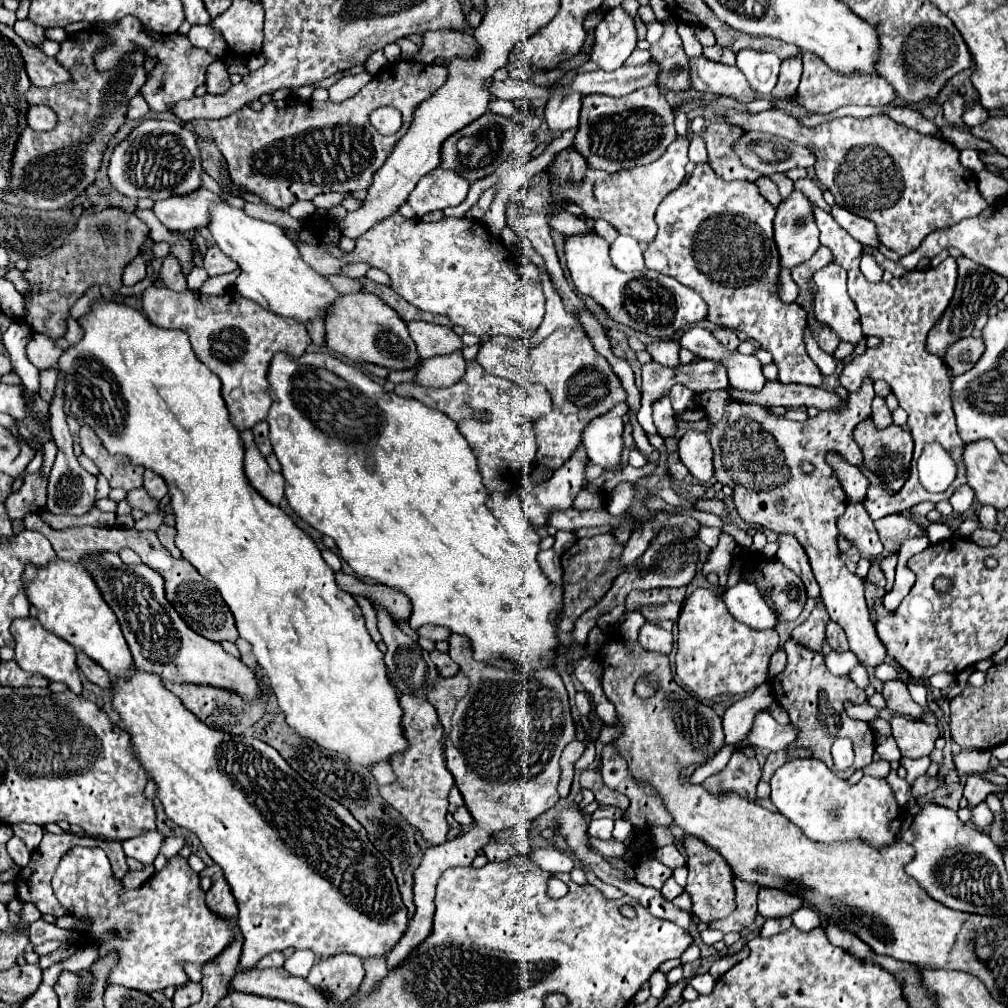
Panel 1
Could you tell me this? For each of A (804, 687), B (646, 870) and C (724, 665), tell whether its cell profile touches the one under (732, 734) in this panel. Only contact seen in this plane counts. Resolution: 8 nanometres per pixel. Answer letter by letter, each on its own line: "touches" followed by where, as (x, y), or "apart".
A: touches (771, 690)
B: apart
C: touches (751, 691)

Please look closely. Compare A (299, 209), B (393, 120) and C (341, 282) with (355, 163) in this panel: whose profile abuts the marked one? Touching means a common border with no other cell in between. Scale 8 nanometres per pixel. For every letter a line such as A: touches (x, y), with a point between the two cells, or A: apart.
A: touches (298, 200)
B: touches (376, 128)
C: apart

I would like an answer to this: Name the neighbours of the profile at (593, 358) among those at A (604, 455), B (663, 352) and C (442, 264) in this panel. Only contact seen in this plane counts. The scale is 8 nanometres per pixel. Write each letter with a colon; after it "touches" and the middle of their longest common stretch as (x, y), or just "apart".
A: touches (597, 416)
B: apart
C: touches (509, 336)

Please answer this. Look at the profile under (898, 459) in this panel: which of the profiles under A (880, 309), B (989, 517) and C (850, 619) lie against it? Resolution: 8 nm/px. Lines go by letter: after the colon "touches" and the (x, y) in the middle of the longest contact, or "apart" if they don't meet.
A: touches (910, 467)
B: apart
C: touches (856, 442)

